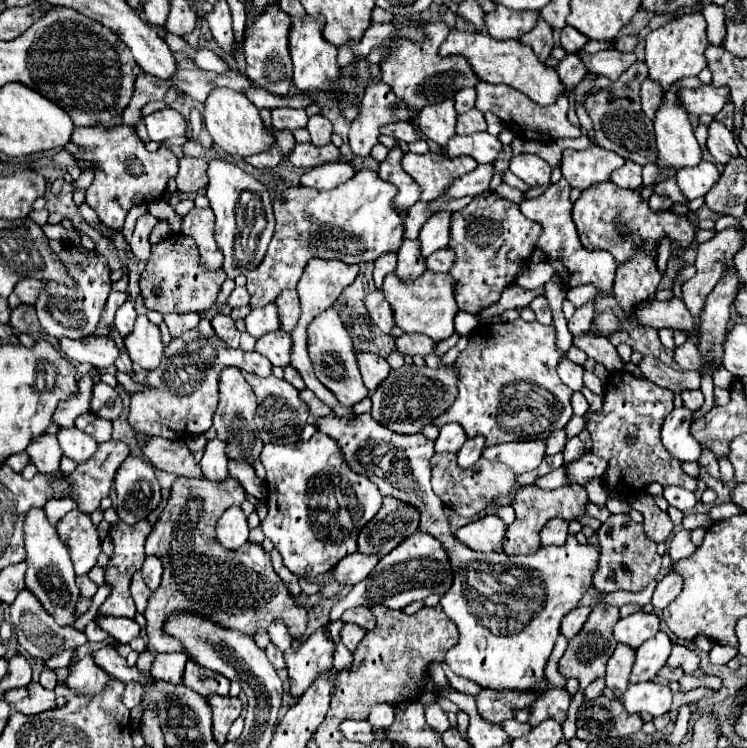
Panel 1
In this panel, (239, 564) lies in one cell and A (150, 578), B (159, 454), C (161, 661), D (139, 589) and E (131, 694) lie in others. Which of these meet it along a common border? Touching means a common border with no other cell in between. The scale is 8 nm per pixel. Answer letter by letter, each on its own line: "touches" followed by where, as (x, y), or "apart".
A: touches (162, 569)
B: touches (191, 478)
C: touches (166, 651)
D: touches (147, 602)
E: apart

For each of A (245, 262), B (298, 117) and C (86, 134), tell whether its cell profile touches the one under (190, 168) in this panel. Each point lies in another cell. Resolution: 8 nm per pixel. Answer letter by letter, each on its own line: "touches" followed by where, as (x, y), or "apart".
A: touches (207, 177)
B: apart
C: touches (177, 166)

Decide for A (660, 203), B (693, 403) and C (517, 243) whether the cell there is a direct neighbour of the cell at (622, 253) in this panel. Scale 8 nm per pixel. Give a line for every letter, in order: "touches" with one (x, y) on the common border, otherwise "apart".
A: touches (656, 210)
B: apart
C: apart

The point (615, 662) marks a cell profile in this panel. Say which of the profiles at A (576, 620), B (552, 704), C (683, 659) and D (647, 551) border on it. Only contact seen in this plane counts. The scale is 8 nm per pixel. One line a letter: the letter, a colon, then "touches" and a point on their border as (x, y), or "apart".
A: apart
B: apart
C: apart
D: apart

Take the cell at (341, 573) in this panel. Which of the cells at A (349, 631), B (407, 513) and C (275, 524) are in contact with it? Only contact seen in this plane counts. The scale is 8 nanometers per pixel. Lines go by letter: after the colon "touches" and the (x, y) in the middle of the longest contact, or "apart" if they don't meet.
A: apart
B: touches (369, 554)
C: touches (343, 558)

